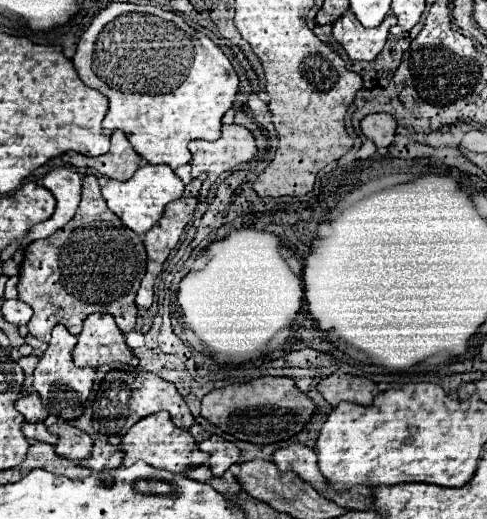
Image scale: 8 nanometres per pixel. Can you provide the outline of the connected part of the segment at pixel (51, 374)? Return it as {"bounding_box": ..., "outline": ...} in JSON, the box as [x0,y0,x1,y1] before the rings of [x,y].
{"bounding_box":[34,324,94,420],"outline":[[[62,324],[54,326],[52,338],[48,342],[46,352],[42,354],[36,370],[34,370],[34,390],[40,394],[44,408],[50,414],[56,414],[58,418],[64,420],[74,420],[82,414],[84,402],[92,390],[94,384],[94,368],[78,368],[72,362],[72,348],[76,344],[76,336],[70,334]]]}

